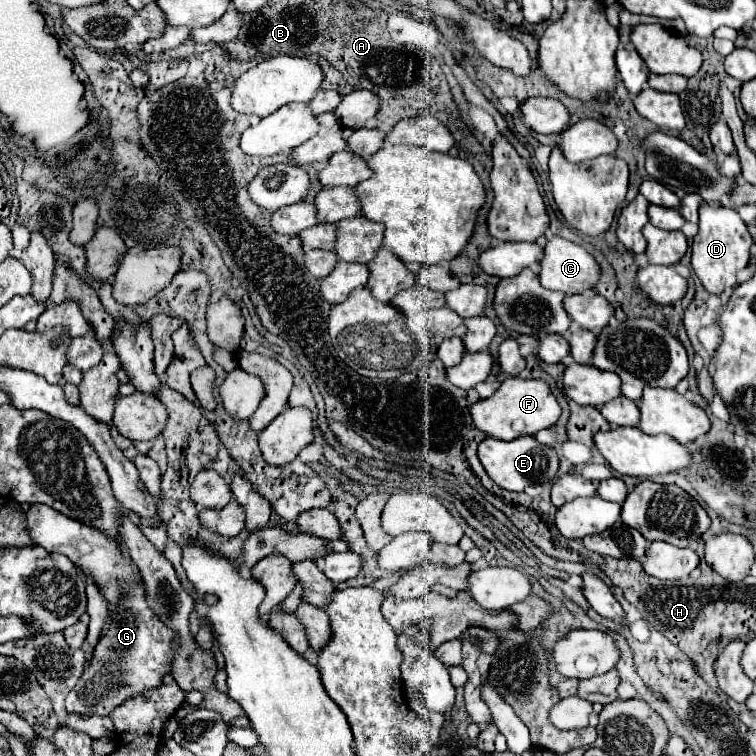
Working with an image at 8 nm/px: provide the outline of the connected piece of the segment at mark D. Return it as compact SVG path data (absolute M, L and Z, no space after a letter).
M703 204L699 208L699 232L693 240L693 270L707 292L719 296L723 290L733 288L737 284L737 272L749 264L749 250L753 246L753 238L747 232L745 222L739 214L729 206L711 206Z

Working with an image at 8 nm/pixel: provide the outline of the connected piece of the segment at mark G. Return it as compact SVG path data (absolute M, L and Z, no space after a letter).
M33 504L29 508L27 528L35 544L43 546L47 552L61 552L69 556L85 576L95 580L109 602L107 624L93 650L93 656L75 688L67 694L67 712L81 716L109 716L113 708L121 706L125 700L139 696L149 688L161 686L163 676L171 674L177 644L175 632L167 628L155 616L155 612L151 612L141 574L133 566L133 560L123 554L121 544L117 544L117 540L107 536L103 530L73 520L45 504Z

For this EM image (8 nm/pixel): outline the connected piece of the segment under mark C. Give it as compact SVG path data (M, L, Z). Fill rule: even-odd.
M553 236L547 242L545 256L541 260L541 272L539 272L543 288L561 290L565 294L585 294L587 290L595 288L595 284L599 282L599 276L601 276L601 268L597 260L583 246L559 236Z

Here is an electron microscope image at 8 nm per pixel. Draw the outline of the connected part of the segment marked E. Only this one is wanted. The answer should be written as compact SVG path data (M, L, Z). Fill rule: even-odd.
M523 436L511 442L497 440L497 438L485 438L479 444L479 460L483 468L487 470L489 478L511 492L523 492L527 486L533 484L547 484L555 480L559 470L559 456L551 446L539 444L533 436Z

